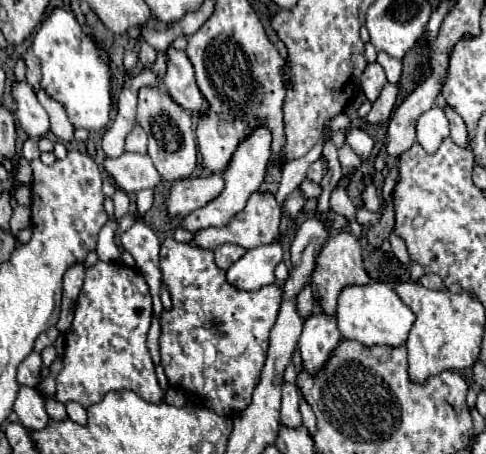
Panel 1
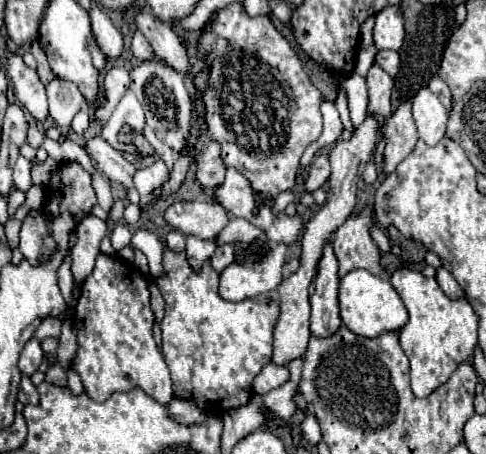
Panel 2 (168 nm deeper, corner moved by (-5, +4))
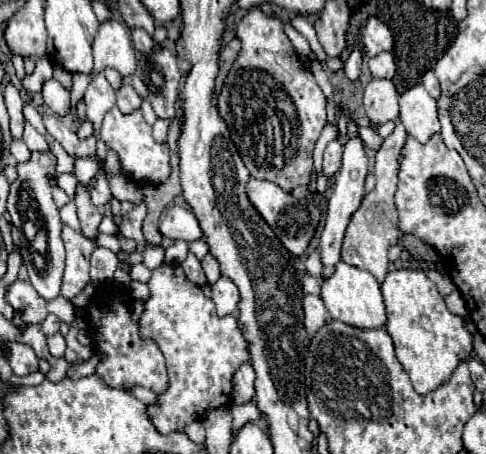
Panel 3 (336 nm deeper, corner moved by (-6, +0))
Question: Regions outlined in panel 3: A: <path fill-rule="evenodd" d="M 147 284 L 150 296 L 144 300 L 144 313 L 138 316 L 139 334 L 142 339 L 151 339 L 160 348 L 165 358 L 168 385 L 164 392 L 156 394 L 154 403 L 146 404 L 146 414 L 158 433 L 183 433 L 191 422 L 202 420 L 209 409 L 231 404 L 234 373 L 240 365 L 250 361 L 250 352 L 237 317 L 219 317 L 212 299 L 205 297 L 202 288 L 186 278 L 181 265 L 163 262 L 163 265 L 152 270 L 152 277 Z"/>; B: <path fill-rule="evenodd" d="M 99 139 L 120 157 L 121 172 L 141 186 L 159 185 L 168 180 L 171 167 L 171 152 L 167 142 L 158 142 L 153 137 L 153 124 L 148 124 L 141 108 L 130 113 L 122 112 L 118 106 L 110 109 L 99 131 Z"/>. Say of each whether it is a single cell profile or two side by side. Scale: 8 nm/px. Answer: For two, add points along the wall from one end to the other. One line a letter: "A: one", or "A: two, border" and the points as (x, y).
A: one
B: one

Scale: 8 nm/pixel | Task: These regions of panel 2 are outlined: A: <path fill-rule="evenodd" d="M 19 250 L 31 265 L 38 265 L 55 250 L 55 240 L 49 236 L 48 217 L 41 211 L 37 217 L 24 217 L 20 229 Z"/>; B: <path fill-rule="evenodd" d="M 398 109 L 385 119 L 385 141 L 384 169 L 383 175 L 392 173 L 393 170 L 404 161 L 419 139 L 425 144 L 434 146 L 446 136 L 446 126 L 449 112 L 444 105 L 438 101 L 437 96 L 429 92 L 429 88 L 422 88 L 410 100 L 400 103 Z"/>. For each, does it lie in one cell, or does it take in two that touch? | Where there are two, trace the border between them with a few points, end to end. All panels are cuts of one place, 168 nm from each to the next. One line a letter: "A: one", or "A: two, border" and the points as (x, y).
A: one
B: two, border (411, 99), (412, 118), (420, 138)

